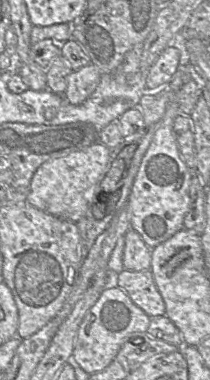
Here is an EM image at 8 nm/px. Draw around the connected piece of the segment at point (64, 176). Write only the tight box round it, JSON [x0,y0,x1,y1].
[26,142,110,223]

